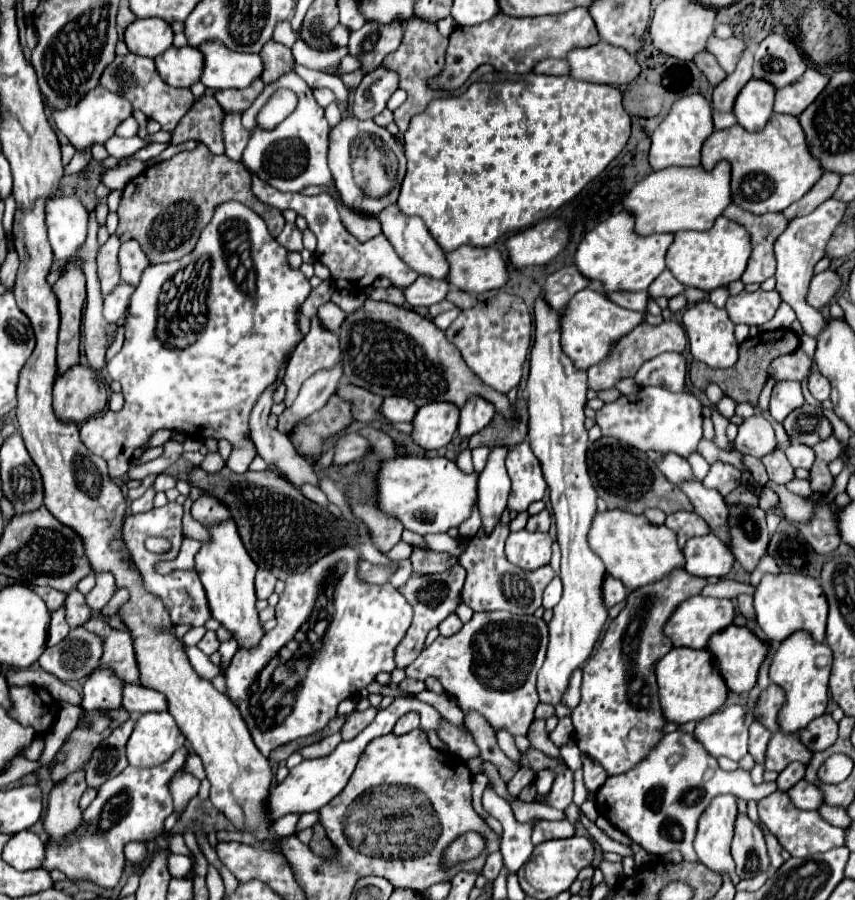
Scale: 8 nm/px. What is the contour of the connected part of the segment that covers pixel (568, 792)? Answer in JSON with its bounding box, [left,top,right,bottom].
[536,769,574,809]

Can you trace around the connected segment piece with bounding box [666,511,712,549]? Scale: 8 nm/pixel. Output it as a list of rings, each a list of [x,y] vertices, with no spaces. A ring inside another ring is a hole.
[[[680,511],[680,513],[668,515],[666,517],[666,527],[676,531],[680,549],[684,549],[684,543],[688,539],[712,533],[712,529],[708,527],[708,523],[704,523],[704,519],[700,519],[696,513],[688,513],[688,511]]]

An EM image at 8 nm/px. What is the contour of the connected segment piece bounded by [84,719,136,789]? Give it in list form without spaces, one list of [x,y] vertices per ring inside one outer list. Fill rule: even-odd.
[[[128,719],[126,723],[116,727],[112,735],[106,737],[104,743],[100,743],[100,747],[96,747],[92,759],[88,761],[88,767],[84,767],[88,787],[98,789],[102,783],[116,777],[120,771],[124,771],[124,767],[128,767],[124,747],[134,729],[134,723],[134,719]]]

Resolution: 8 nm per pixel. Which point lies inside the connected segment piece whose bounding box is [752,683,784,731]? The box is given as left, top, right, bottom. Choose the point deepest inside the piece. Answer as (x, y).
(771, 700)

